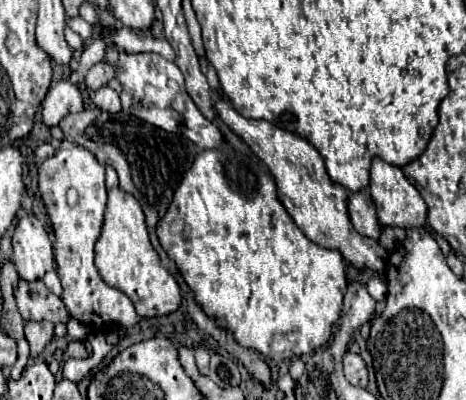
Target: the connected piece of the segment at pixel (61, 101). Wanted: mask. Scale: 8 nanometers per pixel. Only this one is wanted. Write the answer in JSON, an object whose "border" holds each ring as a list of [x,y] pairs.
{"border":[[[58,81],[46,93],[42,103],[42,117],[48,127],[58,125],[60,119],[68,113],[78,113],[84,109],[82,89],[70,81]]]}

